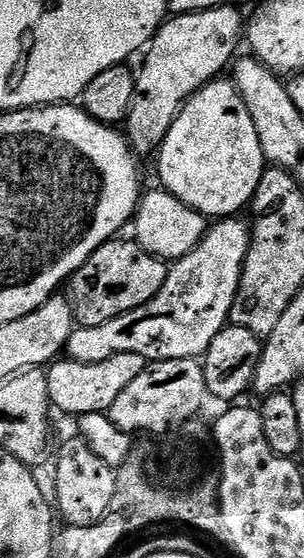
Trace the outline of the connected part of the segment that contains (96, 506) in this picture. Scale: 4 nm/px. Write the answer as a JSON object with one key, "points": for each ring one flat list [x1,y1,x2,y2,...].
{"points":[[73,438,58,451,52,499,61,522,63,519,64,522,78,527,77,529,85,529,99,523,104,513,108,513,108,505,112,505,112,497,116,497,118,476,115,468,108,466,105,461,100,461,100,457,96,457,96,453,92,453,92,449,87,447,81,438]]}

